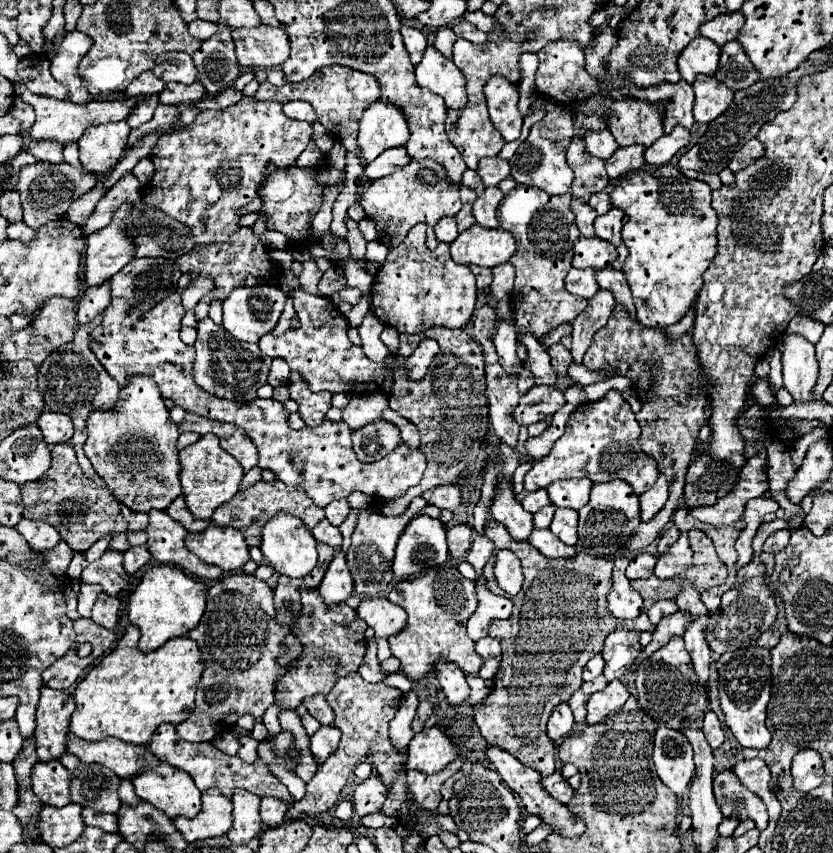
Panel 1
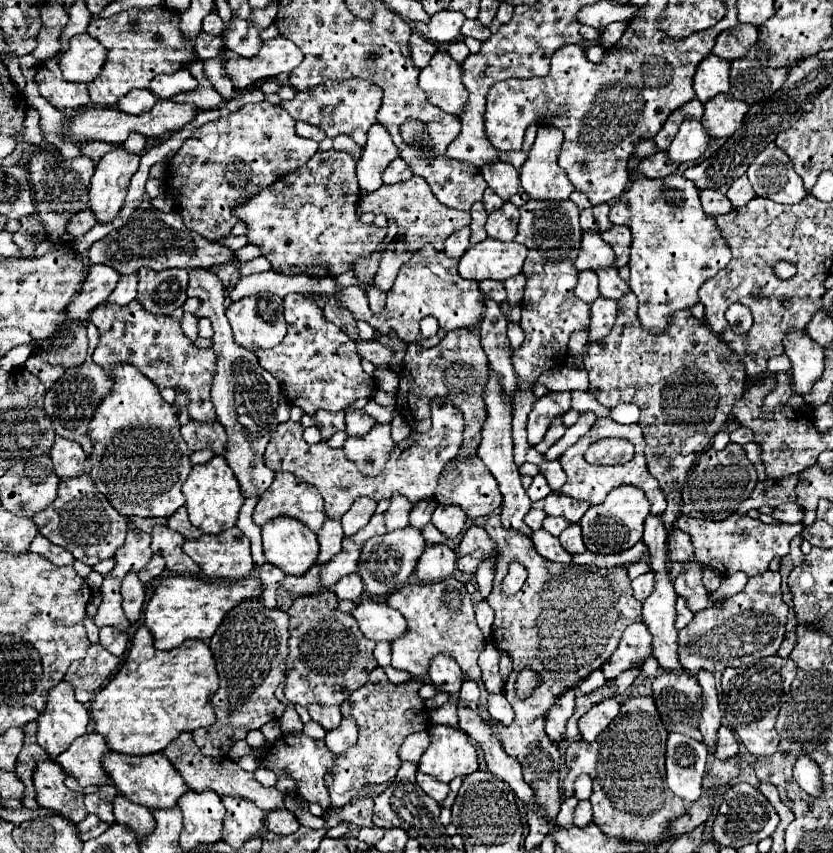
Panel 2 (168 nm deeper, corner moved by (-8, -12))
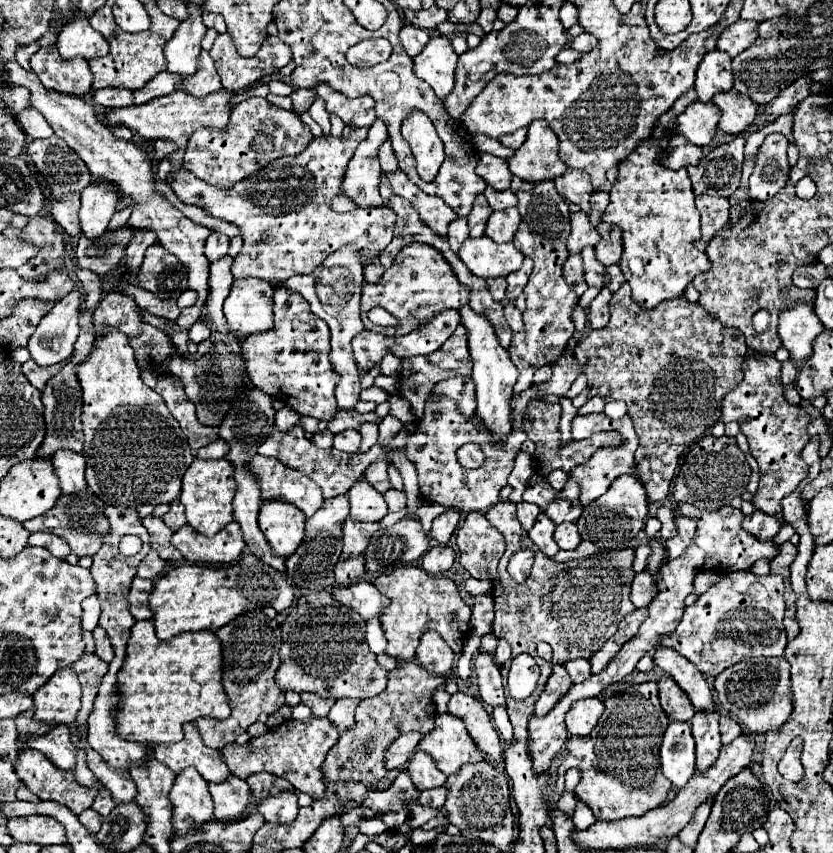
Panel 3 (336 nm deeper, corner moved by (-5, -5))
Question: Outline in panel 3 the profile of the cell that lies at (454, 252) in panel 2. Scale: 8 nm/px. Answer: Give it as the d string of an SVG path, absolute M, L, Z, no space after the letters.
M455 219L455 221L451 221L451 225L449 225L449 233L447 233L451 251L457 251L457 249L461 247L461 243L463 243L467 237L469 237L467 221L465 221L465 219Z

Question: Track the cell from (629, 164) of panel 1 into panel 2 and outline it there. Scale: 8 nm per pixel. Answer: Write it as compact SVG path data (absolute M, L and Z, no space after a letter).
M656 152L656 154L650 156L650 158L642 158L640 164L636 166L636 170L630 172L630 176L644 174L644 176L648 176L648 178L664 178L664 176L672 174L676 168L678 168L676 164L670 164L670 162L668 162L666 152Z

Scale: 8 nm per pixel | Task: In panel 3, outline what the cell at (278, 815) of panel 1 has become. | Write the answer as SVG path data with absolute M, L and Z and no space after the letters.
M281 791L277 797L267 797L259 803L259 813L269 823L293 823L299 811L297 793L295 791Z

